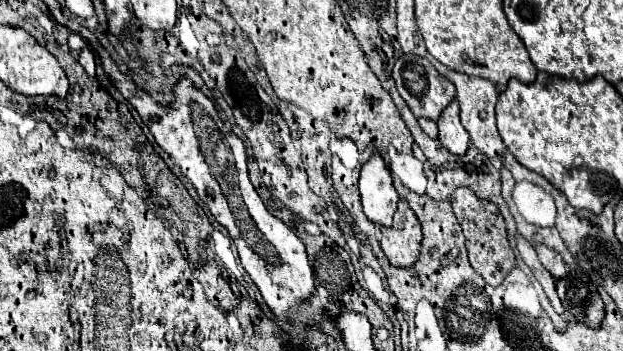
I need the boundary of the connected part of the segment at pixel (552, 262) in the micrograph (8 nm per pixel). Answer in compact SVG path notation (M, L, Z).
M535 246L537 250L537 256L541 260L541 264L549 270L549 274L555 278L555 280L561 280L567 276L567 270L565 270L565 262L559 254L555 254L553 250L545 248L545 246Z

